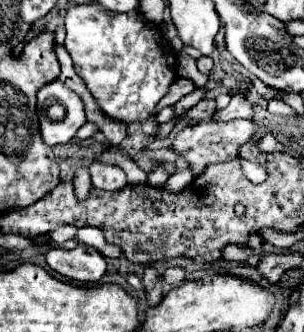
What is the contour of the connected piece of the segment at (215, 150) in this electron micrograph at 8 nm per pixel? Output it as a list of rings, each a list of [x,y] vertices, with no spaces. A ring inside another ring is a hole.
[[[234,119],[234,121],[206,121],[206,123],[198,123],[198,125],[188,125],[184,127],[172,141],[170,149],[178,155],[182,155],[190,169],[194,171],[194,177],[198,177],[210,163],[222,163],[222,161],[230,161],[230,159],[238,159],[238,147],[242,147],[244,143],[256,139],[258,135],[258,125],[254,121],[246,121],[246,119]]]

